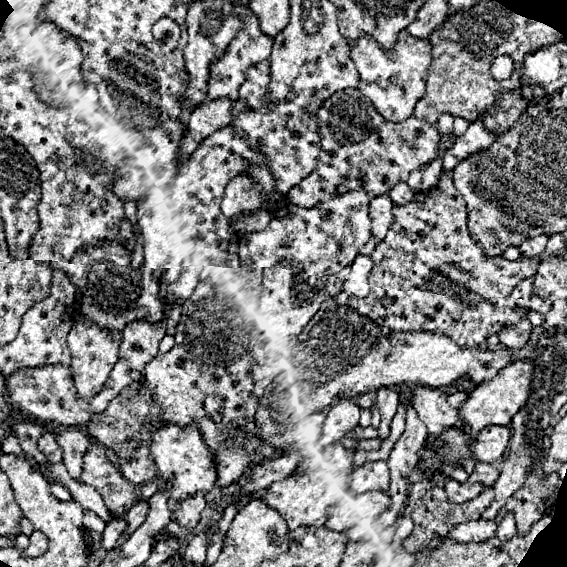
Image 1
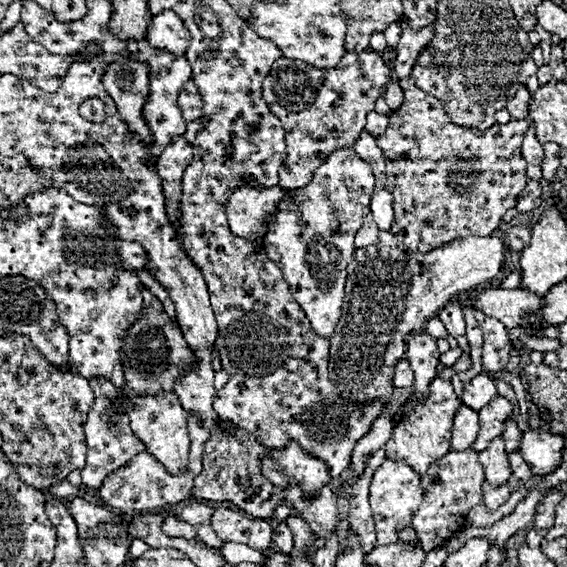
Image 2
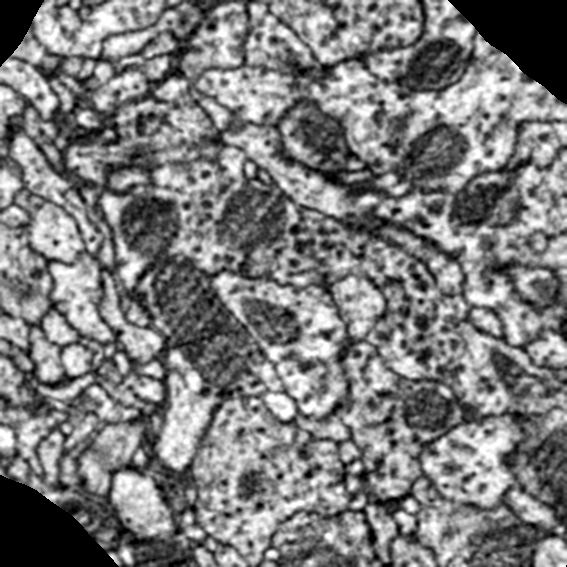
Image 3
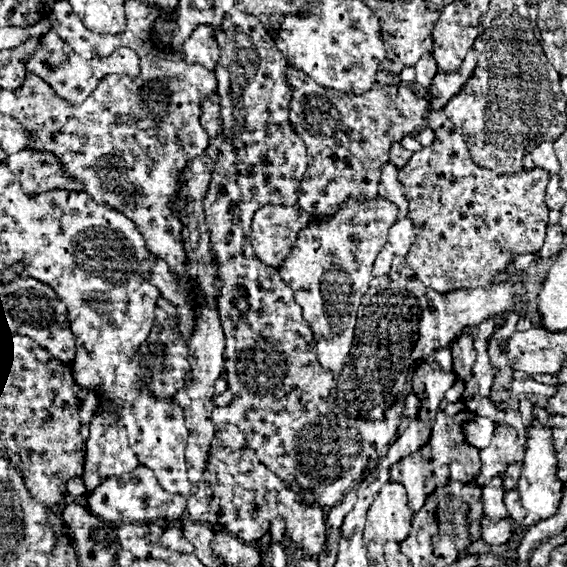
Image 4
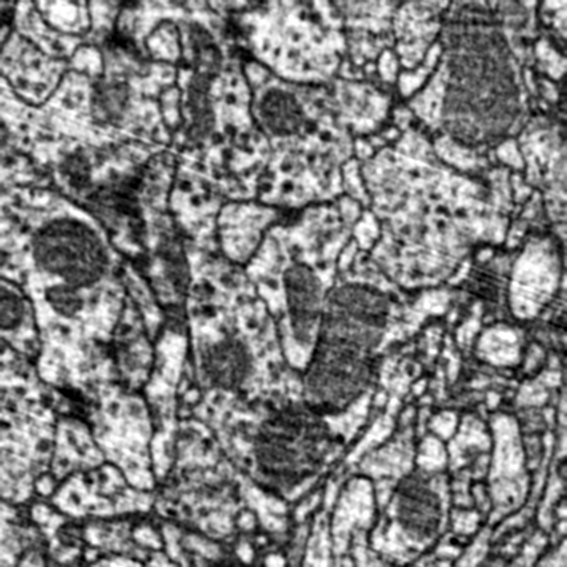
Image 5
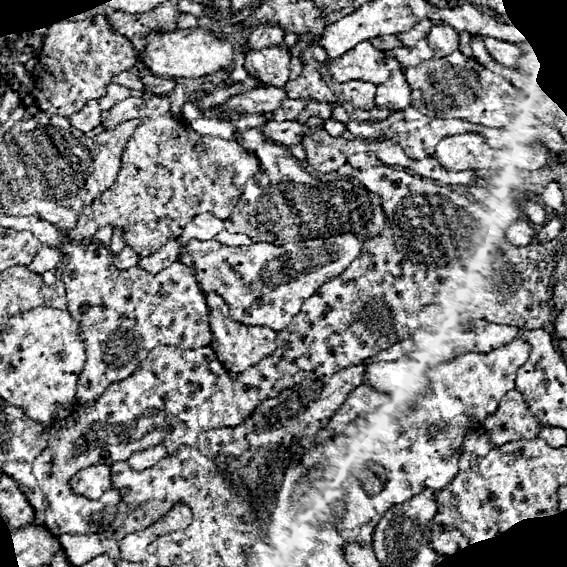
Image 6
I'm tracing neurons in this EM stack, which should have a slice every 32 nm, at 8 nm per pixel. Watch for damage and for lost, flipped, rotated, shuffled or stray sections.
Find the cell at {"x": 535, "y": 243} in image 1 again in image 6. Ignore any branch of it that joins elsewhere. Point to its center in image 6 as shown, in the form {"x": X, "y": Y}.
{"x": 91, "y": 117}

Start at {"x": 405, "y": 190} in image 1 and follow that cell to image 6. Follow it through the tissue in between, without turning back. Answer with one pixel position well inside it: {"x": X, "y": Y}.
{"x": 123, "y": 260}

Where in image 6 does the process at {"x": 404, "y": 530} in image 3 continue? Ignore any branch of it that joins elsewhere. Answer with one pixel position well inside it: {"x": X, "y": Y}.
{"x": 46, "y": 259}

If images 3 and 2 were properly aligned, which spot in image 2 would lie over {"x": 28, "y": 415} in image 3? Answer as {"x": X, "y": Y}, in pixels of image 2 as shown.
{"x": 550, "y": 395}

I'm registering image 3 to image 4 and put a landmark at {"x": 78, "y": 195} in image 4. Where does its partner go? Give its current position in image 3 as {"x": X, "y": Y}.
{"x": 500, "y": 165}

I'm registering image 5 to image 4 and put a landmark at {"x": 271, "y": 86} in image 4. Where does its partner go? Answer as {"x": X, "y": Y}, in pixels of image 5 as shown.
{"x": 233, "y": 81}

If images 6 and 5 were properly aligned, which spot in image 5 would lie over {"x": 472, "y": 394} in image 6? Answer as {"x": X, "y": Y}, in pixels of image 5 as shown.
{"x": 113, "y": 421}

